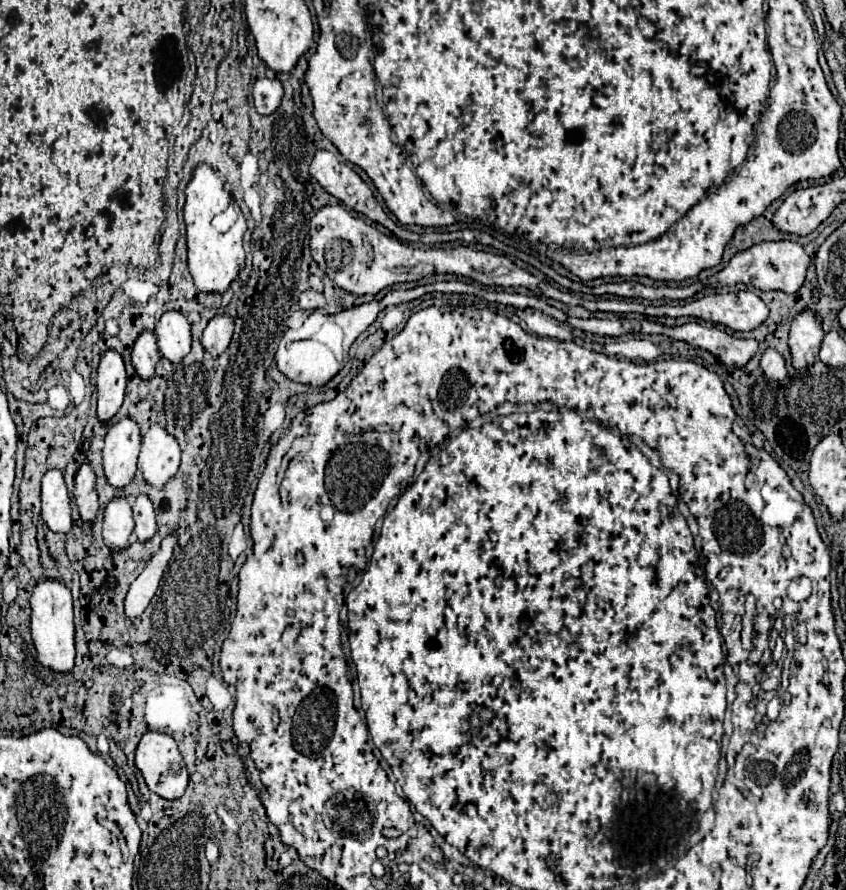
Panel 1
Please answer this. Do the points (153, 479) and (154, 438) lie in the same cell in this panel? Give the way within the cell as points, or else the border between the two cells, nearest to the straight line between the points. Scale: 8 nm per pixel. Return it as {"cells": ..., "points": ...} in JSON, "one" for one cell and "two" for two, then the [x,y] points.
{"cells":"one","points":[[154,459]]}

